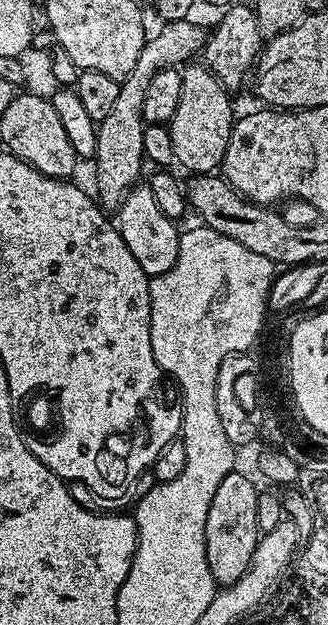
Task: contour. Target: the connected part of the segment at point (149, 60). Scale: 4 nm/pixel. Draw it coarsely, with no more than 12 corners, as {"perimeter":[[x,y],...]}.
{"perimeter":[[173,19],[144,40],[96,128],[96,187],[120,208],[146,167],[142,101],[156,71],[187,64],[206,31]]}

